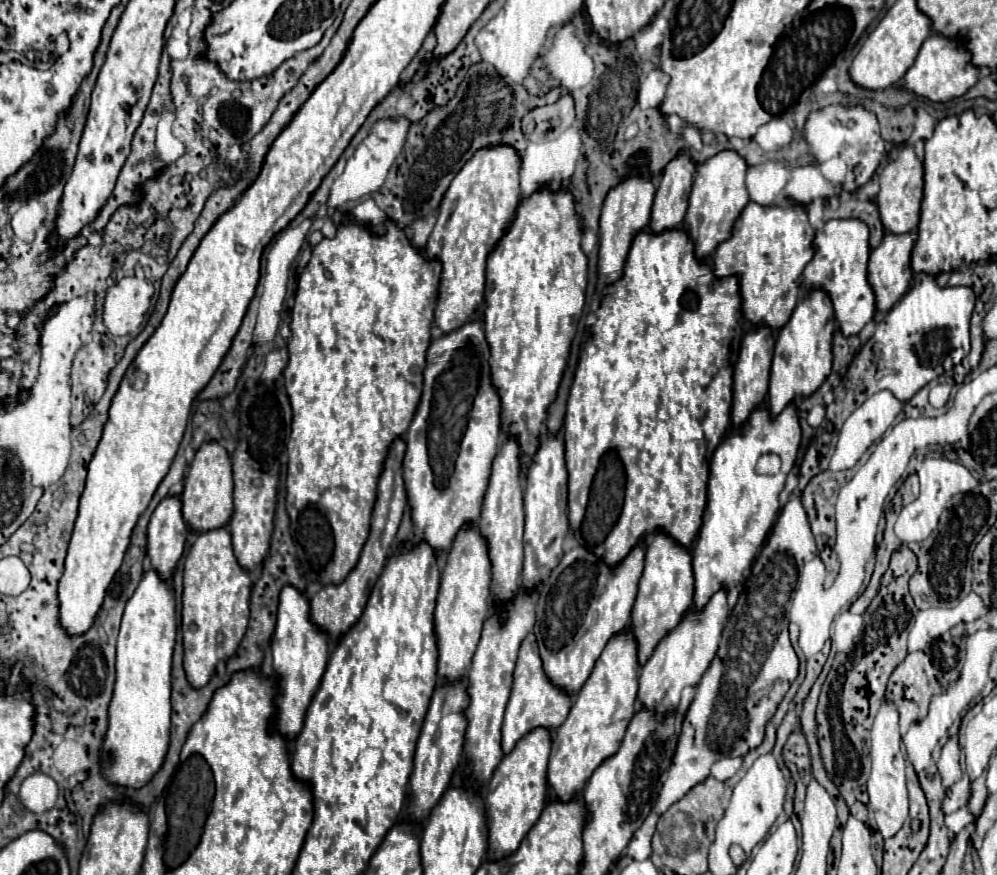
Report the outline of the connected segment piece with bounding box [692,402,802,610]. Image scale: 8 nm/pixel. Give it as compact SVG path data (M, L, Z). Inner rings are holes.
M788 404L778 416L772 416L766 406L752 410L750 418L742 426L732 426L726 432L720 446L710 460L708 478L708 506L702 516L702 528L692 546L694 564L694 608L702 608L708 598L720 588L732 588L740 576L750 568L750 562L758 554L774 518L780 510L778 494L784 488L786 474L796 462L800 448L800 422L796 404ZM774 452L780 456L782 466L774 476L756 474L756 462L762 454Z

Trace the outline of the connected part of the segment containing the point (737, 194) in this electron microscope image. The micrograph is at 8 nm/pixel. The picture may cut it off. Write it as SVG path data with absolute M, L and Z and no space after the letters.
M722 150L696 166L696 180L692 184L690 206L684 220L694 240L698 258L710 258L718 244L730 234L734 220L740 216L740 210L748 204L750 198L744 184L748 168L750 166L746 164L746 160L734 150Z

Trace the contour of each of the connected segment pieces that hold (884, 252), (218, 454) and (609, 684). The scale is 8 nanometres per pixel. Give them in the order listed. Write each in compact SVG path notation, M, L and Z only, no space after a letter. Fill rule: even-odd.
M886 232L878 248L870 252L870 264L868 264L868 280L872 284L872 290L876 294L876 308L880 312L888 312L908 290L908 284L912 280L912 268L910 268L910 252L912 252L914 240L910 234L890 234Z
M206 440L194 454L194 460L190 462L188 476L184 482L182 492L182 512L184 520L190 530L206 532L220 526L226 526L234 504L232 504L232 468L230 468L230 454L218 440Z
M626 626L608 640L590 678L576 694L576 702L572 704L568 718L554 734L548 764L552 800L570 800L578 796L602 760L618 750L622 736L638 710L638 674L638 644L630 626Z

